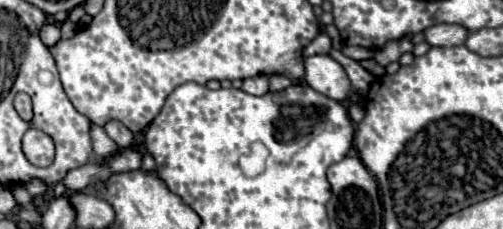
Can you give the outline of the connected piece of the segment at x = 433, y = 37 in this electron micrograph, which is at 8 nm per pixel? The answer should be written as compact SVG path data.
M433 25L425 31L425 41L433 47L449 47L449 45L463 45L469 31L461 25Z

